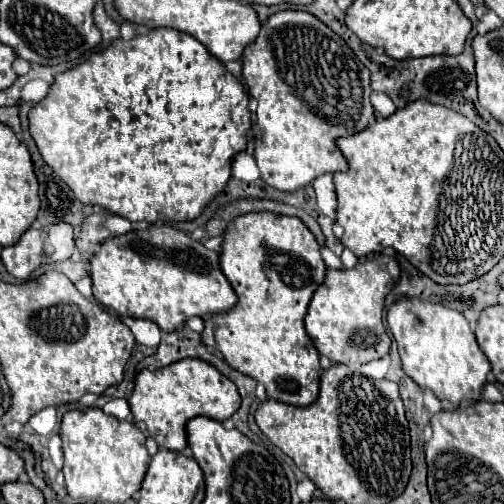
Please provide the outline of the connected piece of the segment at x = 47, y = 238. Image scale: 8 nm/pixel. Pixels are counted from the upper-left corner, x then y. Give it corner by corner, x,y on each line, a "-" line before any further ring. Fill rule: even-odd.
59,221
59,223
53,223
53,225
47,225
47,227
31,227
23,233
23,237
11,245
11,247
5,247
3,253
1,253
1,261
5,265
5,269
17,277
19,281
27,281
31,277
31,273
35,269
39,269
41,265
47,265
47,263
59,263
59,261
67,261
71,259
73,255
73,249
75,249
75,235
73,235
73,227
69,227
65,221

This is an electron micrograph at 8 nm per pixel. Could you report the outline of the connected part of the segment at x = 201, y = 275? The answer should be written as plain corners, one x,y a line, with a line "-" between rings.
151,225
147,229
135,229
125,235
107,239
91,257
91,279
93,295
101,305
117,311
121,317
129,315
137,319
149,319
167,333
177,331
191,317
207,317
221,311
225,313
237,303
233,287
221,273
219,251
209,251
201,241
191,239
187,233
171,225

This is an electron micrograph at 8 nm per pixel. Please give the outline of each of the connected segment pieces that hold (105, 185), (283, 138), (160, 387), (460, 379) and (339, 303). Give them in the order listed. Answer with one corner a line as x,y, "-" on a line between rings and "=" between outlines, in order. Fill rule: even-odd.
151,29
147,35
137,35
131,41
115,39
107,49
93,53
85,63
61,73
55,77
55,83
49,95
39,101
29,111
29,131
43,155
45,163
53,167
53,171
71,187
75,197
85,205
101,205
107,211
121,215
129,221
191,221
197,219
203,209
227,187
231,179
231,165
237,153
247,149
247,133
251,131
251,111
249,97
239,79
235,79
217,57
213,57
195,37
173,31
173,29
=
279,11
271,15
255,43
243,51
243,77
249,93
257,99
255,121
255,161
261,171
261,179
279,191
297,191
307,187
313,179
325,173
337,173
349,169
345,155
337,149
337,139
363,131
373,121
369,69
355,57
351,47
323,25
317,17
305,11
=
181,359
163,369
143,369
135,377
135,391
129,397
131,413
137,421
147,425
147,433
157,441
159,449
185,451
187,437
185,425
197,417
205,415
217,421
229,419
241,405
237,385
219,373
211,363
201,359
=
403,297
389,307
387,325
399,345
403,371
423,391
429,389
435,393
437,399
449,401
455,407
459,407
463,399
481,399
481,391
491,371
491,363
479,349
475,335
461,313
437,303
=
385,255
357,263
353,269
327,271
323,285
315,291
305,315
305,329
321,355
329,357
331,363
363,365
389,353
391,339
383,327
383,309
385,297
401,277
399,271
395,257

